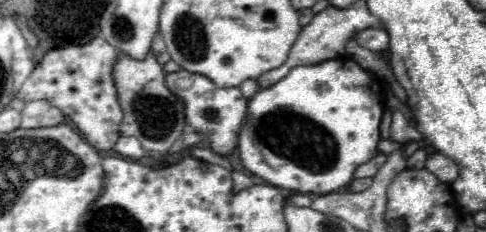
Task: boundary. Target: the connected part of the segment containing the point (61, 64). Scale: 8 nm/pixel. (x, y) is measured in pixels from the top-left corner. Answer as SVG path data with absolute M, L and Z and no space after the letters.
M95 36L83 46L67 44L63 48L49 50L25 80L17 98L23 102L51 102L51 106L59 108L81 130L91 146L101 152L109 152L119 140L119 124L123 120L123 110L115 94L115 80L111 78L115 58L119 58L119 52L101 36Z

